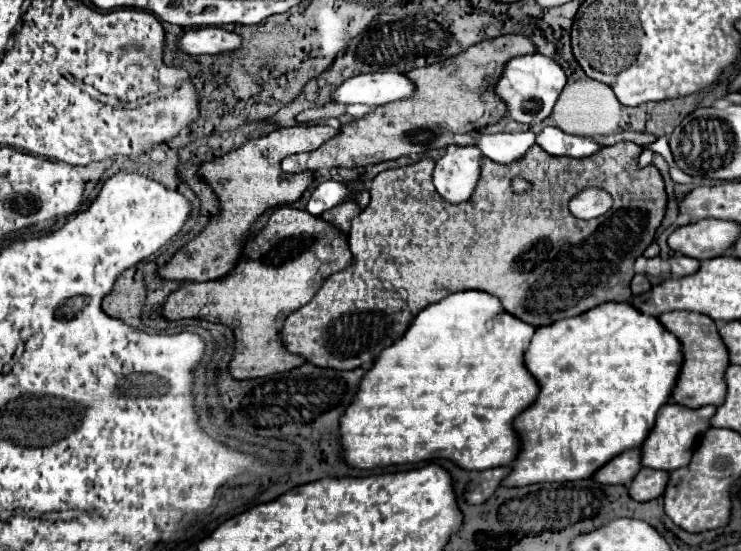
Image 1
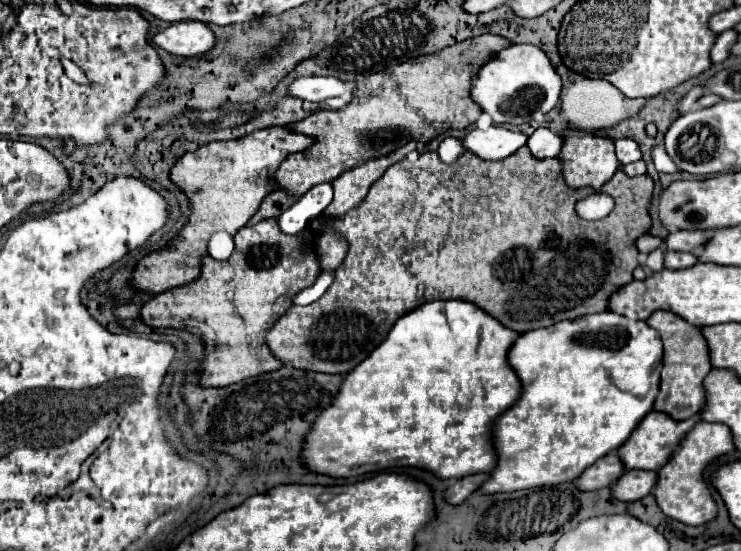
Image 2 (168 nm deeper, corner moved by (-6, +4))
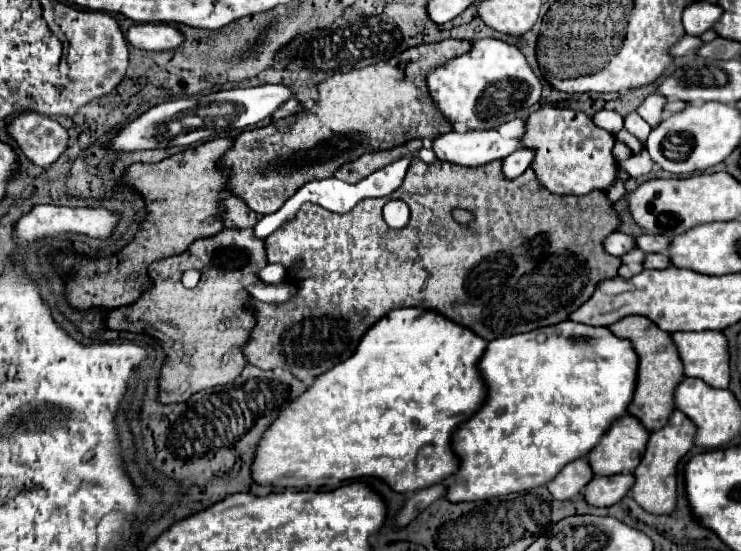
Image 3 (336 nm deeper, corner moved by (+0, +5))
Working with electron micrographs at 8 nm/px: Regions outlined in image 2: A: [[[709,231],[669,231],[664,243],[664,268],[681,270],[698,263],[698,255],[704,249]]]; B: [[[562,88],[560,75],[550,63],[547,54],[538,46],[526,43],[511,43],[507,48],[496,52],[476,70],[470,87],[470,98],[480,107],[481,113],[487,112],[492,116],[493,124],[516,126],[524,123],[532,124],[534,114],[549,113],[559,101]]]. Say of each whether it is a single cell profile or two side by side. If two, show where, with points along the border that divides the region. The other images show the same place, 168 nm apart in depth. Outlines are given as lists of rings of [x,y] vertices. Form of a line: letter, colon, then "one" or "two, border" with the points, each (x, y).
A: two, border (665, 250), (690, 251), (697, 256)
B: one

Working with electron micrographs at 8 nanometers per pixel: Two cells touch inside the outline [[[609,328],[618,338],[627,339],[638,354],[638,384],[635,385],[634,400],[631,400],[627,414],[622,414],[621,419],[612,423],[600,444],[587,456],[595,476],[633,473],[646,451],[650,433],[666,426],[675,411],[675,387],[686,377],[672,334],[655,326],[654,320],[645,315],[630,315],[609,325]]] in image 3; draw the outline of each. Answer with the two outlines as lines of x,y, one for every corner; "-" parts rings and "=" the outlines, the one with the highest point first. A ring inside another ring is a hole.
645,315
624,317
609,328
618,338
627,339
639,358
638,384
635,385
634,400
631,400
627,414
638,417
647,431
658,431
666,426
675,411
675,387
686,377
672,334
655,326
654,320
=
622,414
622,418
612,423
600,444
587,456
594,475
633,473
646,451
650,433
638,417

